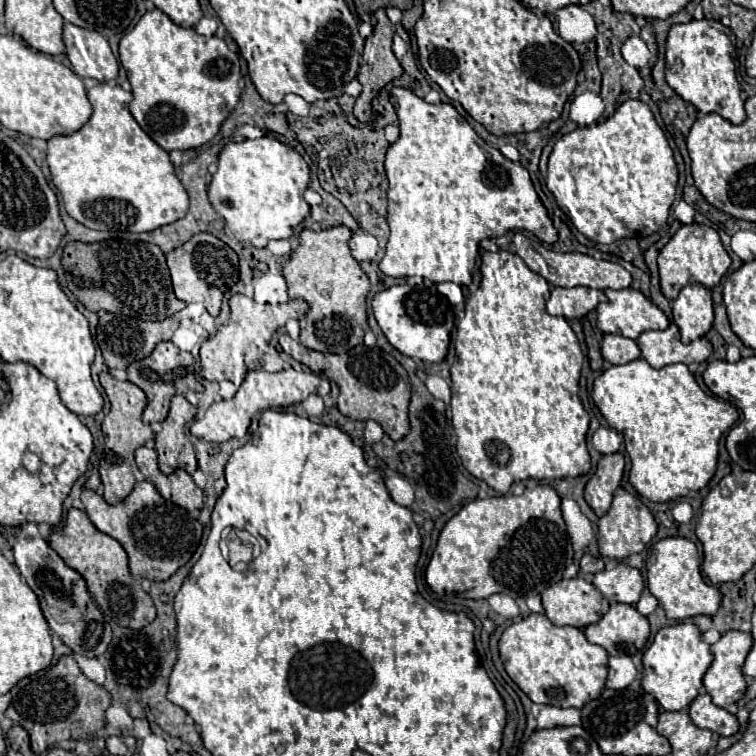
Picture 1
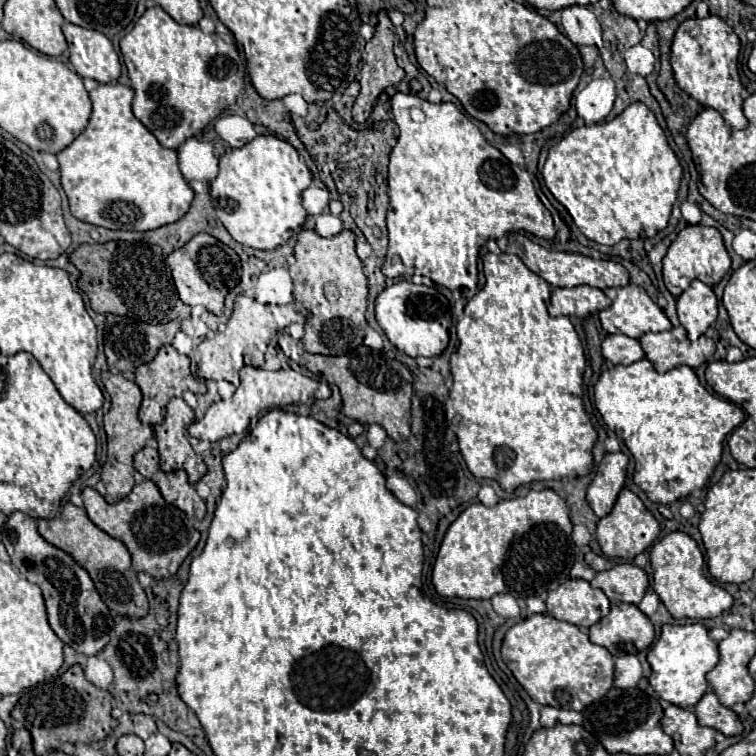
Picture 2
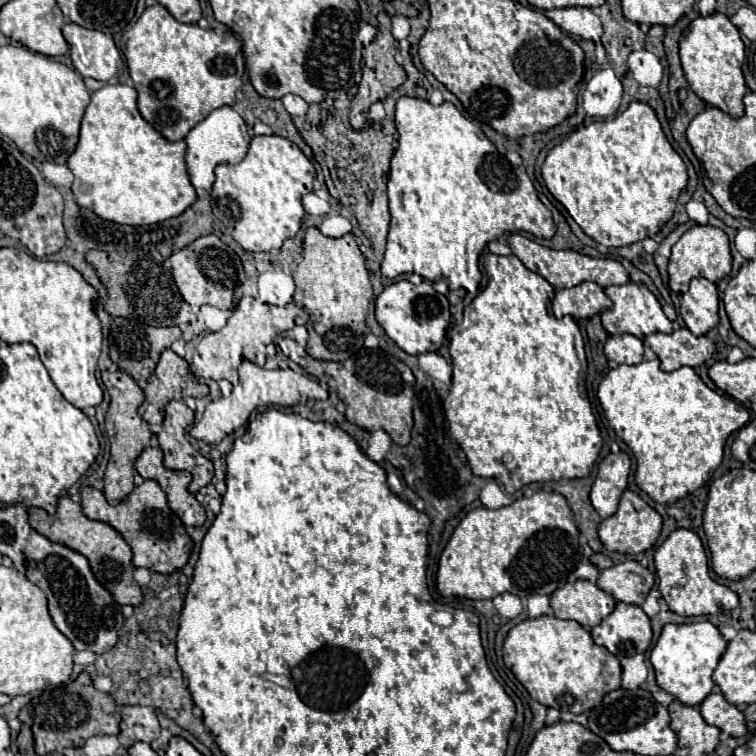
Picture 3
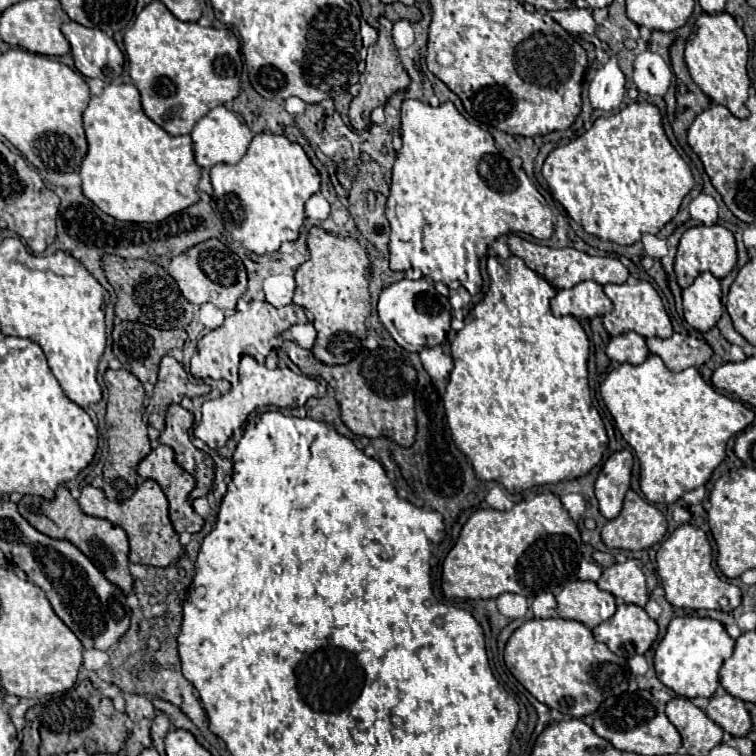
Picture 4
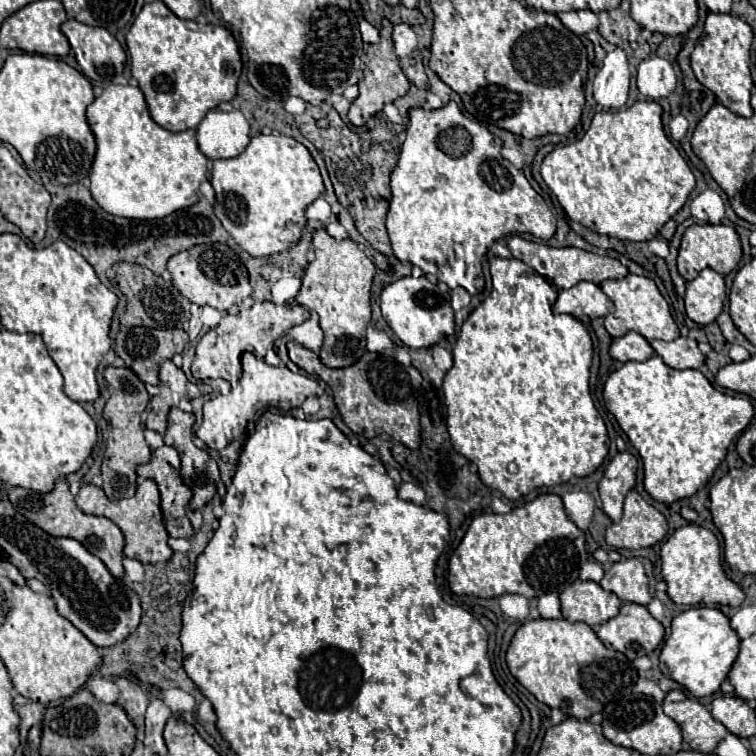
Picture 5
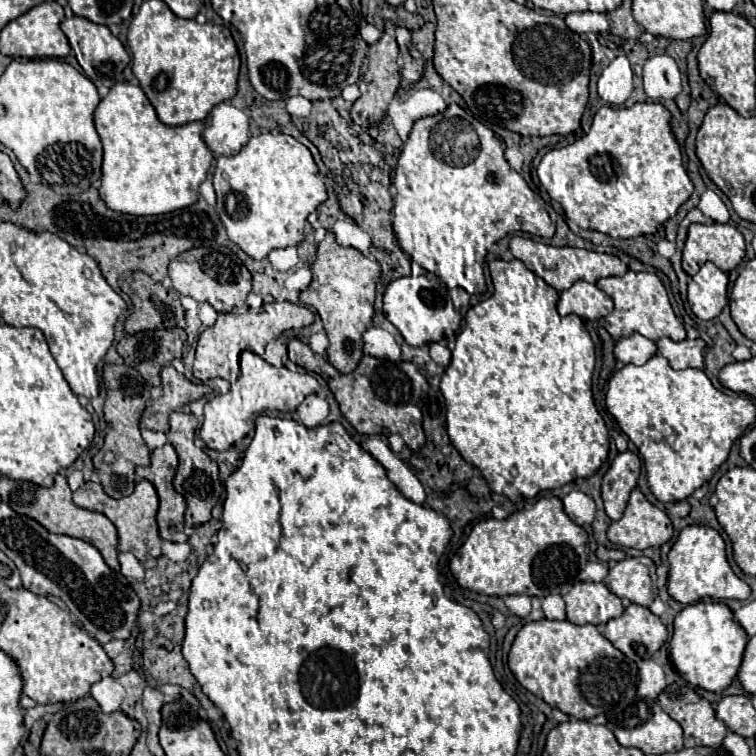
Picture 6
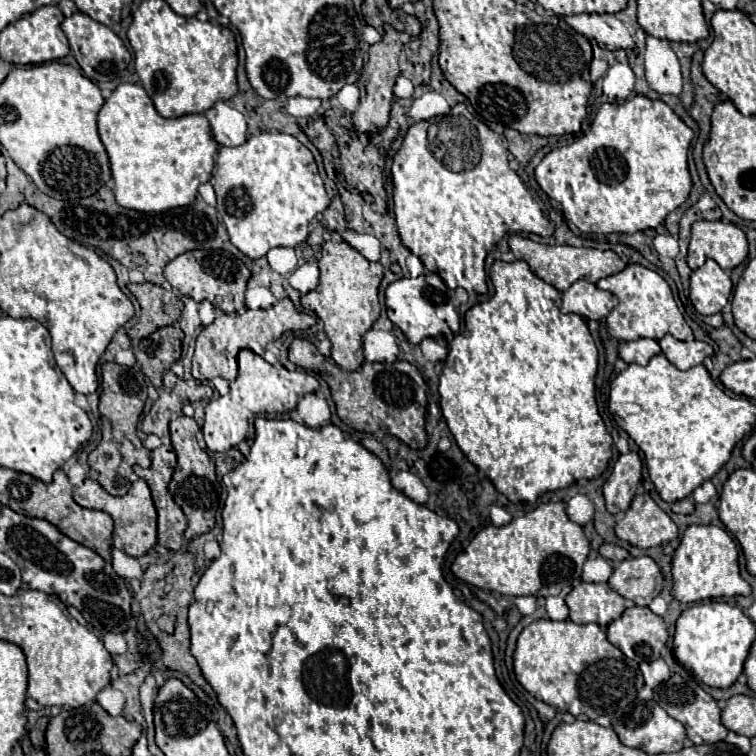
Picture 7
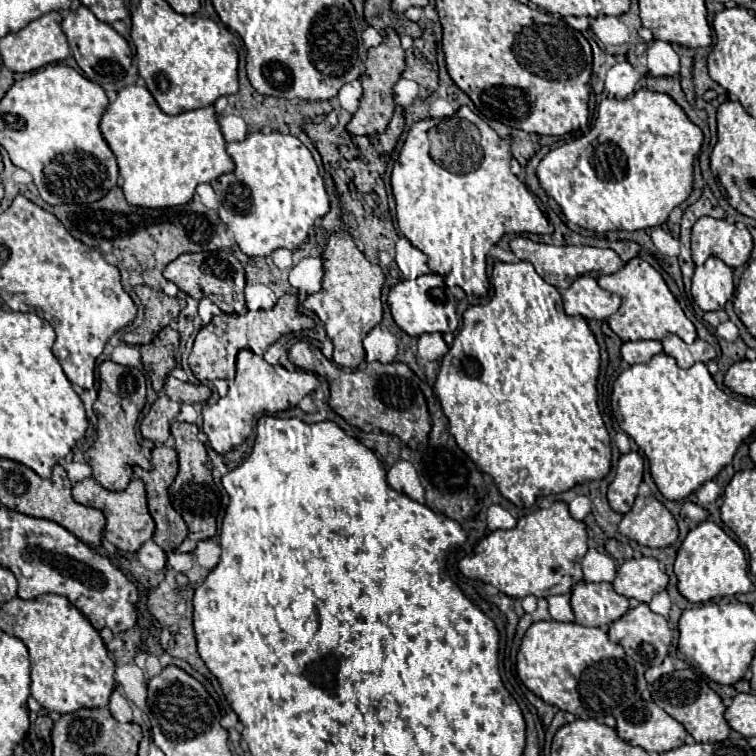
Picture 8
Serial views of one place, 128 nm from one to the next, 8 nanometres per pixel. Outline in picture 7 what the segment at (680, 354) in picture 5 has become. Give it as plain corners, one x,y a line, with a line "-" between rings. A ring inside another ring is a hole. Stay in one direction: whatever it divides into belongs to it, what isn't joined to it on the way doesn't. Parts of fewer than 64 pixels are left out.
664,336
660,340
662,354
678,368
678,370
688,370
692,366
698,366
704,362
706,356
712,356
714,350
706,342
680,342
674,336

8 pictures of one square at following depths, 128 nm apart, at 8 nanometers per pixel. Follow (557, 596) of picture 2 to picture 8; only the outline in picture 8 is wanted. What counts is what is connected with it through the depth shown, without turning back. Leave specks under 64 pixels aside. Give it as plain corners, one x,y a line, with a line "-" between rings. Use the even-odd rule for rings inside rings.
578,582
572,590
570,604
576,622
582,626
608,626
628,610
628,598
606,582

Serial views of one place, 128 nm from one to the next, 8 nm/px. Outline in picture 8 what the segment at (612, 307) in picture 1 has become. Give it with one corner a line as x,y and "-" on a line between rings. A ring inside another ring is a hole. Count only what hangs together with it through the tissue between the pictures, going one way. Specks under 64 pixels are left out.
632,258
626,262
626,266
614,274
600,276
598,284
614,292
622,298
620,310
608,318
610,328
618,334
620,340
630,342
630,340
664,340
668,334
680,336
686,344
696,340
696,328
694,324
686,318
684,310
680,308
678,300
674,294
668,290
664,278
642,258

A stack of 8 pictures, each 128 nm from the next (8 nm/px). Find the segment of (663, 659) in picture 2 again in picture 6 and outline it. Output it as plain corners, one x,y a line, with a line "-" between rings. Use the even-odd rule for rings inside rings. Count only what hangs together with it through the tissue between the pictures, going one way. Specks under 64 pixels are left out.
696,602
674,620
670,660
684,680
710,692
722,692
734,680
748,642
746,630
734,620
732,610
720,602

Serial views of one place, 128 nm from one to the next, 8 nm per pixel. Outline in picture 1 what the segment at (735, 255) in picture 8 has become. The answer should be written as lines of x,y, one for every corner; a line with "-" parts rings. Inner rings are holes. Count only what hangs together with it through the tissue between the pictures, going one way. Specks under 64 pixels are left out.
688,224
688,226
682,226
672,236
672,240
660,250
658,268
660,268
662,294
668,300
674,300
686,284
698,282
698,284
704,284
706,288
714,288
730,268
730,256
724,250
720,236
714,228
706,224

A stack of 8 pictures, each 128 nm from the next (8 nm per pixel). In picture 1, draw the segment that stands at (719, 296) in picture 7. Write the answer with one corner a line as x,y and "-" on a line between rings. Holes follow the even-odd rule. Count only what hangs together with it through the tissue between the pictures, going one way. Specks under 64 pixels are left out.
702,284
684,286
680,296
672,302
672,312
684,344
702,338
712,328
714,320
710,290

